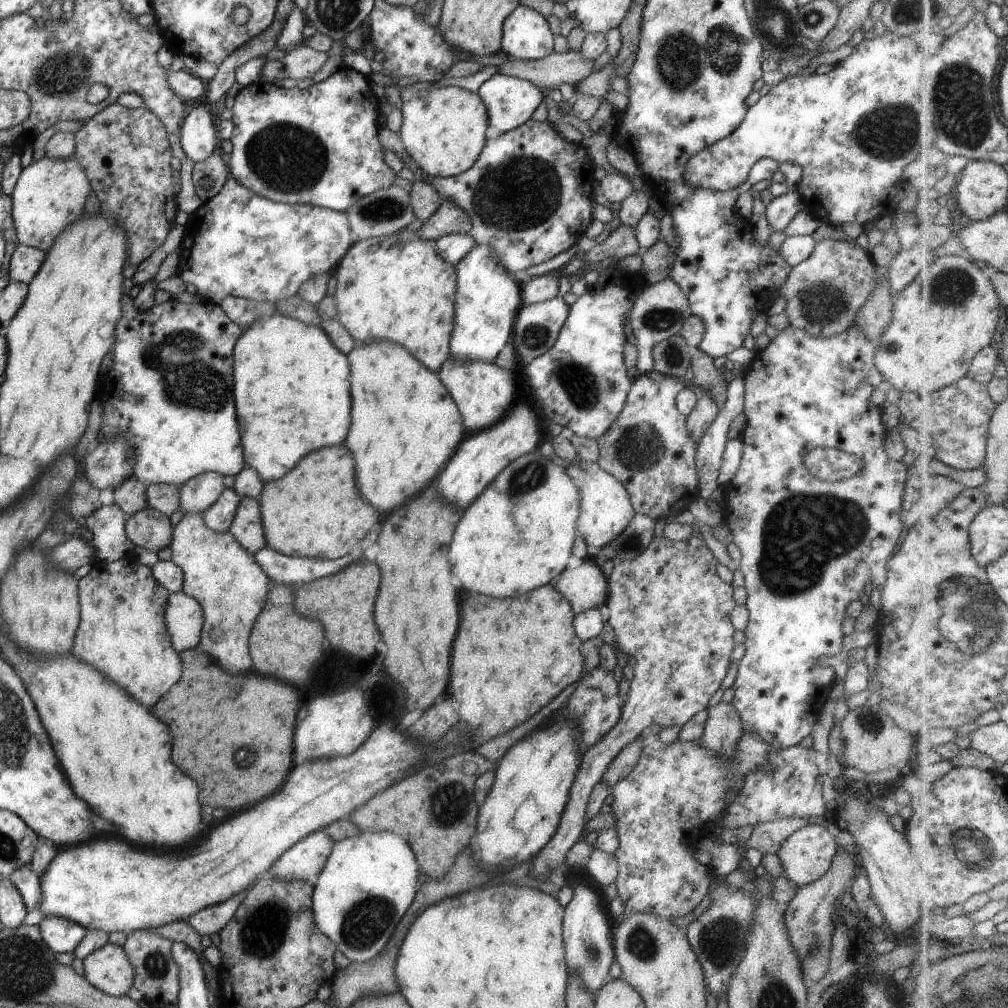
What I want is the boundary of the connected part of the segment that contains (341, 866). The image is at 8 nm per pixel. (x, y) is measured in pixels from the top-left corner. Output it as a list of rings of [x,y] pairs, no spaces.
[[[392,831],[361,832],[338,841],[313,892],[316,926],[352,962],[376,956],[414,900],[419,866],[408,841]]]

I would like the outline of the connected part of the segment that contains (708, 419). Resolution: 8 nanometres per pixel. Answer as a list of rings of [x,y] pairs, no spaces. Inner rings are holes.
[[[694,385],[692,388],[697,394],[697,403],[687,416],[687,431],[690,438],[699,443],[701,436],[708,430],[720,408],[706,389]]]

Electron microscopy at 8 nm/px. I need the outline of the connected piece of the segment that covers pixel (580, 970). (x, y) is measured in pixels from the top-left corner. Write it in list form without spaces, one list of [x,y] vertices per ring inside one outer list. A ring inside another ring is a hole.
[[[576,884],[573,888],[572,900],[565,906],[563,918],[563,941],[569,976],[576,971],[583,980],[585,987],[594,997],[602,987],[602,980],[608,974],[610,965],[615,962],[613,934],[610,933],[610,922],[605,916],[600,896],[584,884]]]

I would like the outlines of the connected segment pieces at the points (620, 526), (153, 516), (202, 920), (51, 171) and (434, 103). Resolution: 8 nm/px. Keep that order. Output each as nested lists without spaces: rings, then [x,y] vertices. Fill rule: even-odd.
[[[579,458],[578,461],[568,466],[566,472],[576,482],[581,494],[577,532],[590,546],[591,551],[599,550],[620,536],[636,514],[630,502],[629,492],[615,476],[602,470],[598,463],[582,461]]]
[[[148,506],[129,515],[125,529],[128,538],[136,547],[145,548],[153,553],[169,546],[173,535],[169,516]]]
[[[246,891],[233,896],[223,903],[206,907],[186,919],[186,921],[188,921],[193,926],[193,929],[202,936],[211,937],[214,936],[214,934],[219,934],[232,920],[236,909],[242,904],[245,895]]]
[[[45,156],[40,160],[33,160],[28,167],[22,169],[14,191],[10,196],[13,202],[11,213],[19,242],[43,250],[46,253],[55,238],[69,224],[80,220],[86,214],[84,204],[90,191],[92,191],[90,181],[75,157],[59,159]]]
[[[438,86],[429,89],[401,89],[403,123],[400,130],[401,140],[408,154],[418,168],[428,177],[451,177],[468,170],[486,146],[486,128],[489,116],[485,102],[478,93],[455,86]]]

